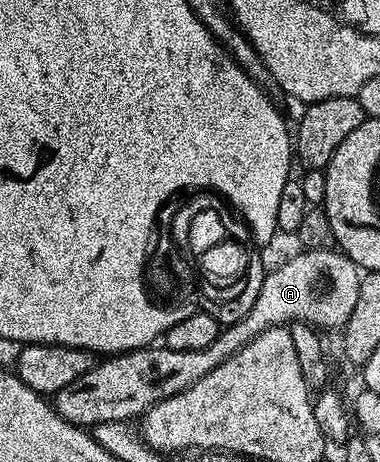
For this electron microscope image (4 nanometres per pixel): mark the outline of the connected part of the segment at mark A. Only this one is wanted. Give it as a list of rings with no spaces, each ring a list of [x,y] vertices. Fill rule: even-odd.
[[[336,248],[301,249],[299,253],[265,273],[254,308],[250,308],[242,320],[223,327],[210,348],[202,348],[199,352],[174,352],[163,344],[153,344],[143,346],[141,350],[105,357],[97,361],[86,376],[78,376],[74,384],[66,384],[66,388],[55,394],[54,405],[58,416],[85,428],[108,422],[127,423],[134,420],[132,418],[139,419],[147,414],[154,404],[170,396],[178,396],[178,392],[198,384],[206,372],[214,372],[218,364],[230,360],[230,356],[246,348],[250,340],[270,328],[303,322],[321,331],[339,331],[346,320],[350,320],[354,304],[358,304],[361,271]]]

